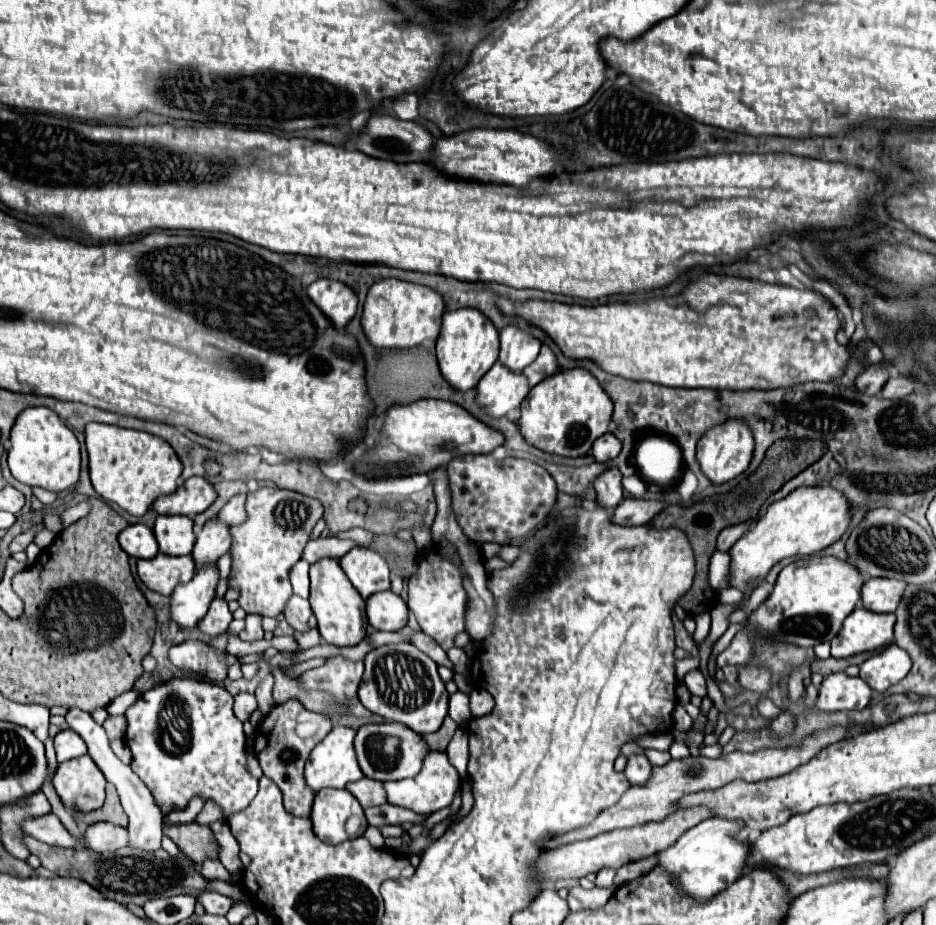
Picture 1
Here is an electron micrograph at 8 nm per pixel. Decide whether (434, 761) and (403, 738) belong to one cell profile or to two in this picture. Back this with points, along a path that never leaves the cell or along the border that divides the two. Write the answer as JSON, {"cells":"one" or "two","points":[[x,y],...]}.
{"cells":"two","points":[[384,783],[417,776],[421,771],[425,756],[430,751]]}

